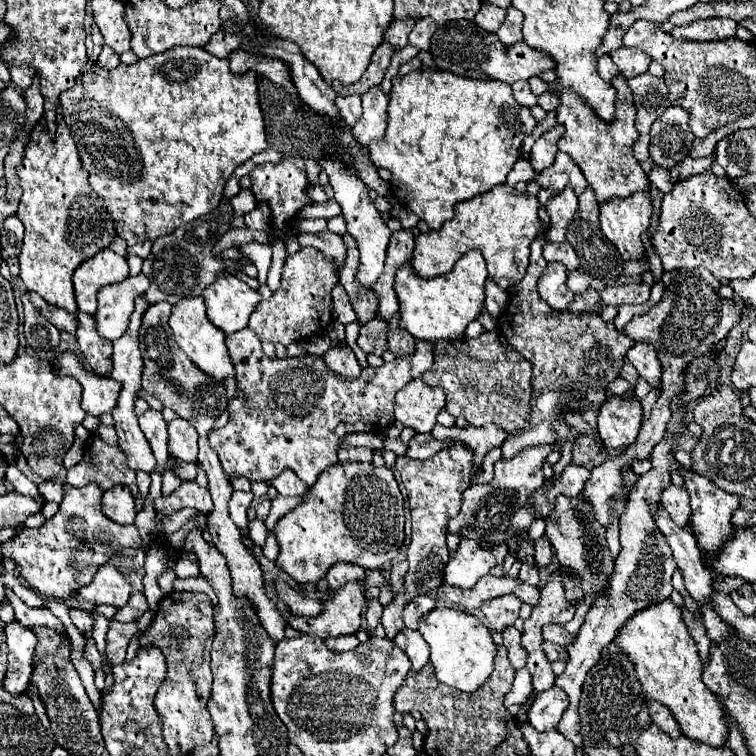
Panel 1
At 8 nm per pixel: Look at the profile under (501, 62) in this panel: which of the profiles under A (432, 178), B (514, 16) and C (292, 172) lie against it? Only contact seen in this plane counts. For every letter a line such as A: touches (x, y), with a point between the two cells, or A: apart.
A: touches (473, 77)
B: touches (506, 44)
C: apart

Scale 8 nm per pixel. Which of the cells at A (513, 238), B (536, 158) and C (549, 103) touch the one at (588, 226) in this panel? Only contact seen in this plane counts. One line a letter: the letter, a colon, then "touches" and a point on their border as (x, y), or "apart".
A: apart
B: apart
C: apart

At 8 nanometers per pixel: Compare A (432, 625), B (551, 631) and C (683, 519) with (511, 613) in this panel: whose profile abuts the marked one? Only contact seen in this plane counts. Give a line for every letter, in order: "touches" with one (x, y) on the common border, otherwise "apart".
A: touches (484, 622)
B: apart
C: apart

